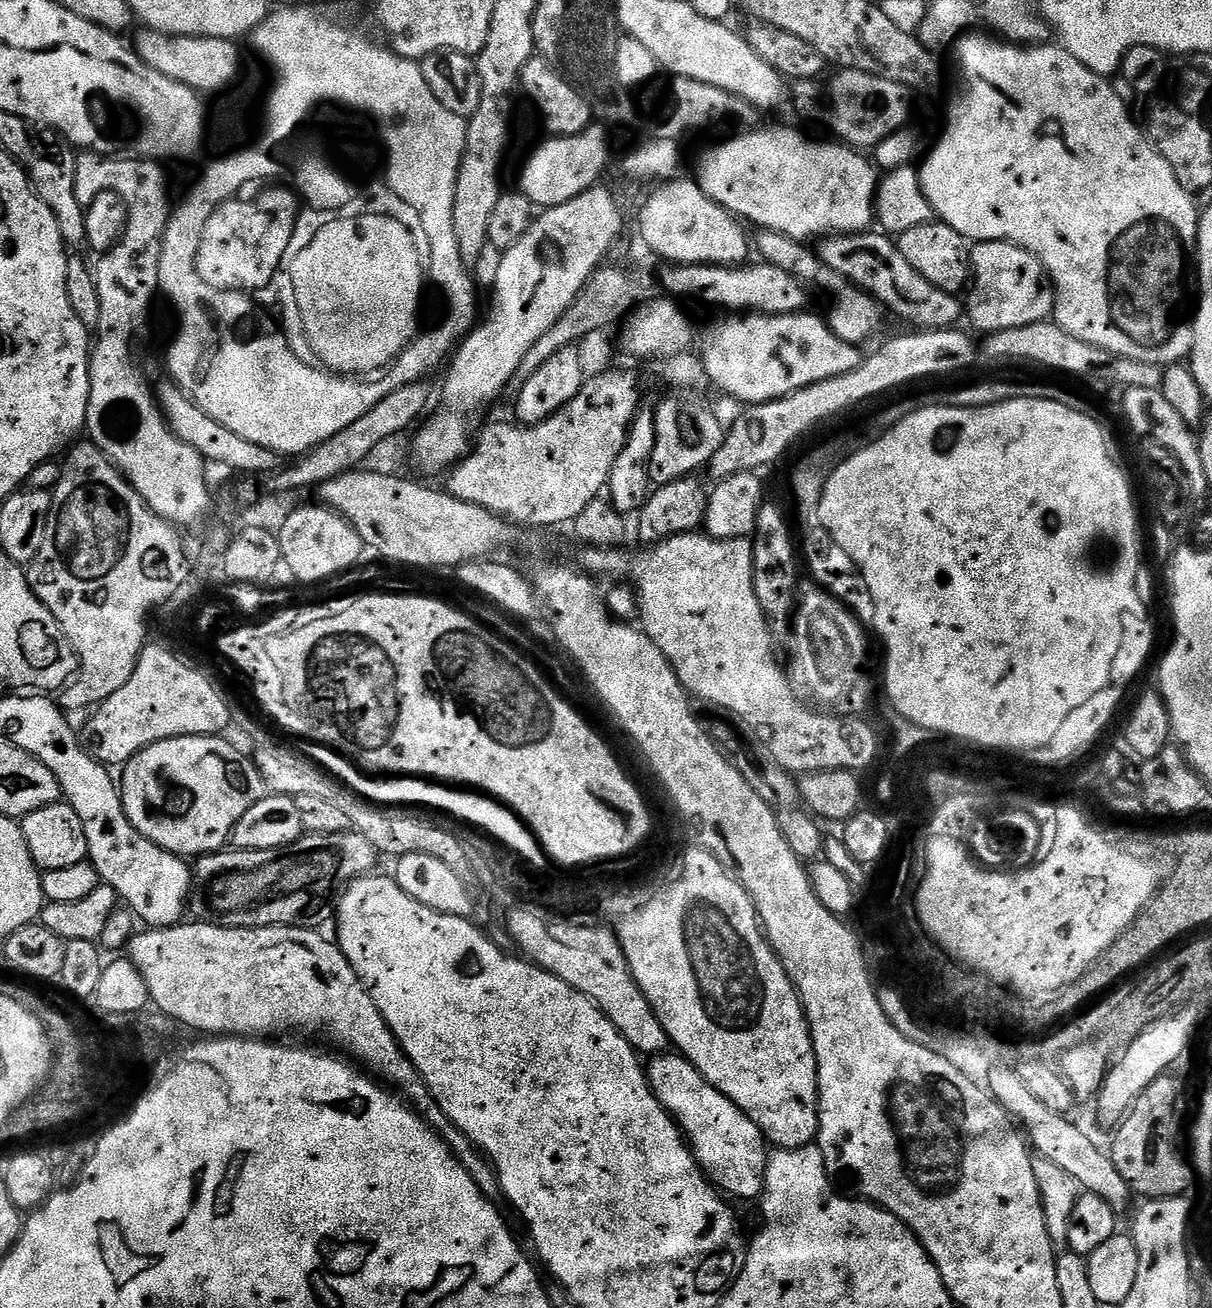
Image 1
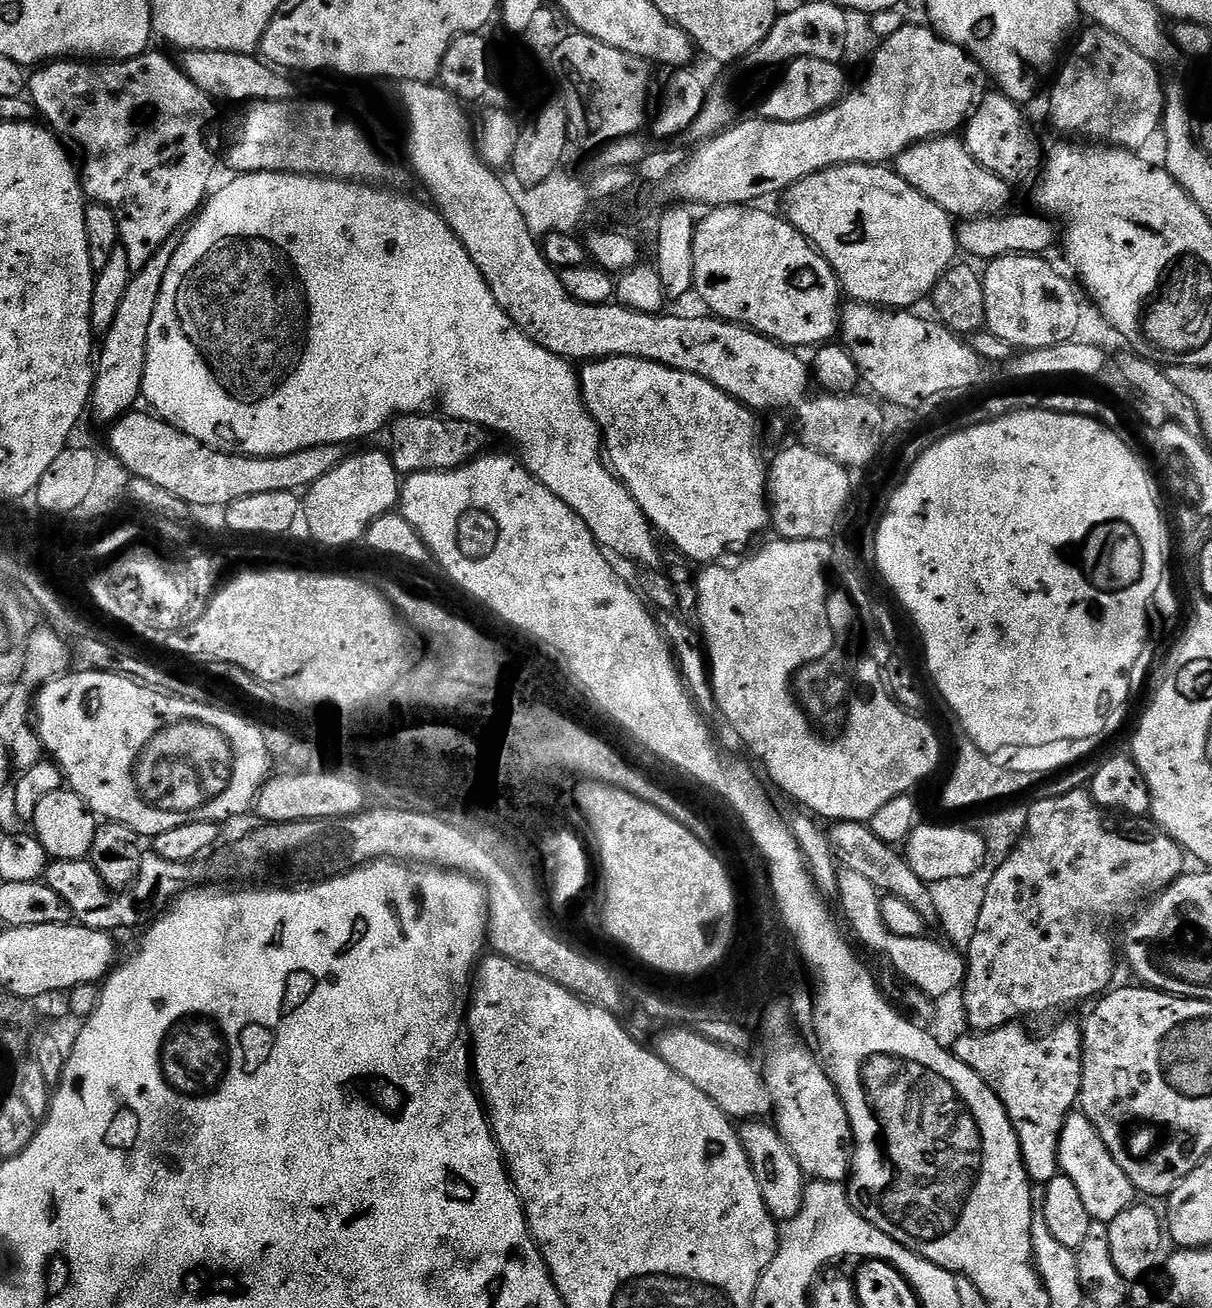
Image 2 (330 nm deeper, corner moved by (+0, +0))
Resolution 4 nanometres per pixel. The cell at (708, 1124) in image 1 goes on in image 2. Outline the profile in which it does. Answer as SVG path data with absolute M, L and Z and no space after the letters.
M760 1118L743 1121L738 1128L740 1141L754 1170L754 1178L758 1178L758 1190L762 1190L762 1198L770 1210L772 1219L787 1222L793 1220L802 1210L806 1177L775 1127L771 1123L764 1123L768 1122Z

